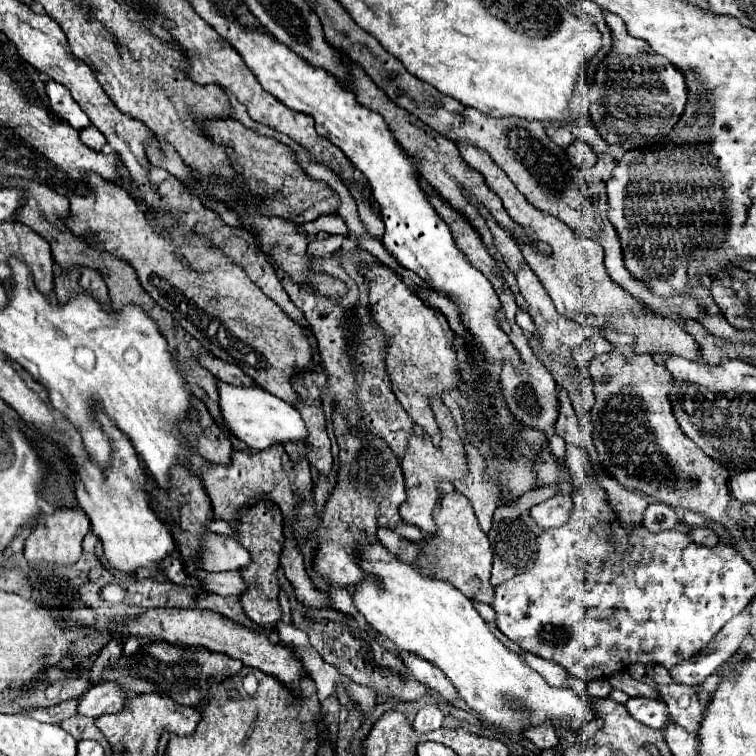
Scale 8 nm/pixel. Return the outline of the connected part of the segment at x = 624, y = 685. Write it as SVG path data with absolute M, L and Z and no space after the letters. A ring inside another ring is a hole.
M626 670L620 672L620 674L616 674L616 676L612 676L612 678L608 678L608 680L610 680L612 688L626 692L630 698L634 698L634 696L646 696L646 698L658 698L658 700L662 700L662 696L660 696L660 692L656 688L652 688L652 686L648 686L644 682L636 682Z

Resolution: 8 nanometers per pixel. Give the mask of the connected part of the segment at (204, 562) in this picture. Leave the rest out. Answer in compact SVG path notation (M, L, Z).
M212 532L212 538L204 538L204 558L200 558L200 568L208 572L240 572L250 566L250 552L240 546L236 538L220 536Z

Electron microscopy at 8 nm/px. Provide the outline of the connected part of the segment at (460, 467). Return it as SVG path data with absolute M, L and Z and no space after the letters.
M440 398L432 400L432 410L434 416L440 424L442 430L442 440L440 440L440 448L436 448L430 438L416 430L410 436L408 442L408 450L406 456L402 460L402 470L404 470L404 482L406 482L406 502L402 504L400 516L404 518L404 522L420 528L424 534L432 534L438 536L438 526L432 518L432 510L436 508L436 502L440 498L440 484L442 482L454 482L454 480L464 480L468 476L468 458L466 458L466 450L464 450L464 440L460 438L460 432L456 428L456 422L452 418L452 414L448 412L448 408L444 406L444 402Z

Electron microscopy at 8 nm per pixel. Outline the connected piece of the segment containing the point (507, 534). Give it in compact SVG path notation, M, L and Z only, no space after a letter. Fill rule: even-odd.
M500 520L488 532L494 550L494 568L490 582L494 586L524 572L536 556L536 534L520 520Z

